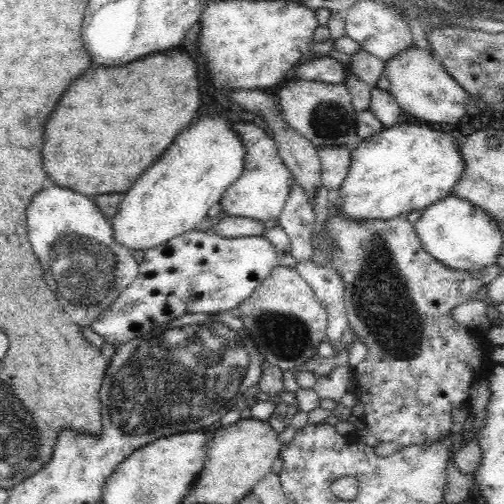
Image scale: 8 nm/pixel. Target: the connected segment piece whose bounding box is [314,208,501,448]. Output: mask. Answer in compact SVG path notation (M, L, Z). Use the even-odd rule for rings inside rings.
M335 208L329 212L330 218L327 220L325 231L319 235L319 249L315 252L319 263L322 266L332 267L336 273L340 273L342 281L344 281L344 303L347 313L348 326L354 331L354 338L364 341L367 347L367 359L356 367L356 375L354 378L356 398L359 404L363 406L362 419L370 432L373 433L378 442L396 442L401 448L408 448L412 444L432 444L438 442L441 438L448 436L450 430L453 430L452 410L458 408L470 401L470 386L479 379L487 378L488 370L492 366L492 361L489 358L490 350L492 349L489 342L485 341L485 336L480 333L469 331L468 328L463 328L453 317L454 308L460 307L469 301L474 301L476 294L484 285L492 282L501 268L494 264L483 266L477 273L470 271L454 270L446 267L437 261L430 253L424 250L417 232L413 227L413 223L406 219L406 213L396 216L390 220L362 220L362 222L354 222L343 218Z

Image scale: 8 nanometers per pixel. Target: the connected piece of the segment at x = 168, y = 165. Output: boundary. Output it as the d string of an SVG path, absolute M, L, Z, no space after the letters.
M226 115L204 116L196 118L194 124L176 136L164 156L121 196L122 204L110 224L112 235L120 245L131 251L146 252L194 229L204 220L208 210L244 170L244 145L232 124Z

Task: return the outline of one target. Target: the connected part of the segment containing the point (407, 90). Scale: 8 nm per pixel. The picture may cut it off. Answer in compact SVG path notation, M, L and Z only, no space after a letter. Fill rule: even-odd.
M412 44L412 48L394 54L384 62L384 70L390 81L389 93L398 102L402 112L413 116L417 123L426 122L432 126L445 127L456 124L466 114L466 91L448 73L433 53Z

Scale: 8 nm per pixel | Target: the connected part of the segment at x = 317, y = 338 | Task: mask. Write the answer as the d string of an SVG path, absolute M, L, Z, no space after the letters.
M274 267L236 312L260 355L283 372L316 358L318 344L327 337L326 310L304 277L290 267Z

